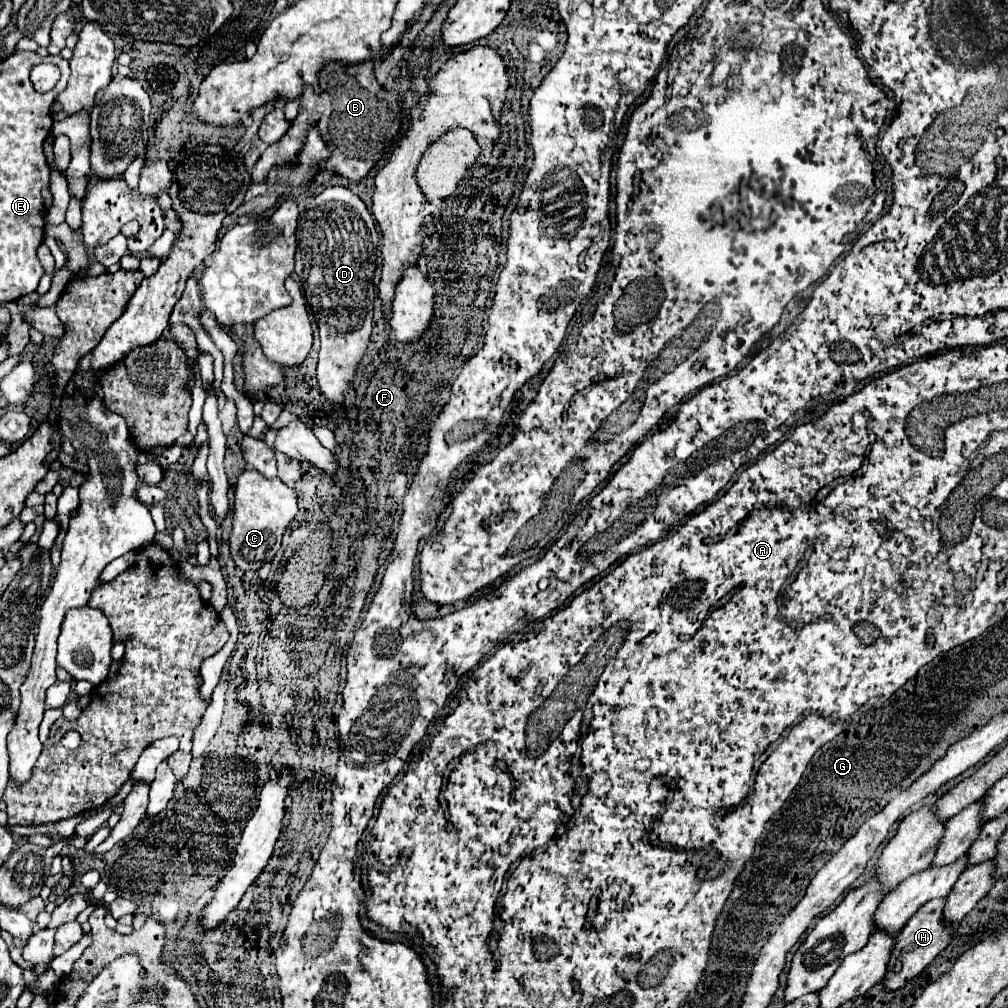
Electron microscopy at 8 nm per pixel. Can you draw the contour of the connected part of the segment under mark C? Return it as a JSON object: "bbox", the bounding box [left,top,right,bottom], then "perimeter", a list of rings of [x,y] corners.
{"bbox":[231,470,297,570],"perimeter":[[[245,470],[235,484],[233,498],[233,530],[231,530],[231,556],[241,570],[259,570],[265,562],[273,560],[279,550],[285,528],[297,514],[297,492],[285,486],[279,478],[267,480],[255,470]]]}

